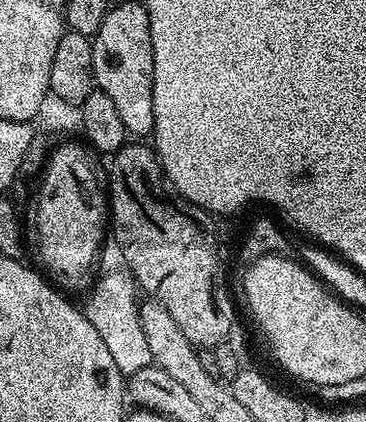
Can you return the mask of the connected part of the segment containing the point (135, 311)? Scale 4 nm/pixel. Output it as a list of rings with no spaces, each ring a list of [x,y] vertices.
[[[126,269],[111,270],[92,288],[91,295],[87,298],[87,306],[85,305],[89,324],[97,328],[101,340],[105,340],[105,348],[109,348],[113,361],[124,376],[143,366],[152,365],[149,340],[145,338],[145,328],[141,328],[141,302],[140,299],[135,299],[135,290],[137,294],[137,283]]]

